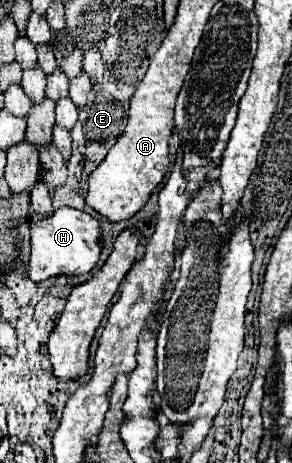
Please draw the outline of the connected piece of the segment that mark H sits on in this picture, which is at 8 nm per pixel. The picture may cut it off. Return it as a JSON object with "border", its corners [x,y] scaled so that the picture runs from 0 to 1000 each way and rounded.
{"border":[[[199,449],[178,467],[123,475],[103,484],[103,518],[110,518],[110,544],[96,566],[96,596],[116,609],[144,609],[171,596],[240,592],[240,596],[281,596],[301,592],[342,553],[342,479],[315,471],[308,462],[260,454],[260,449]]]}

